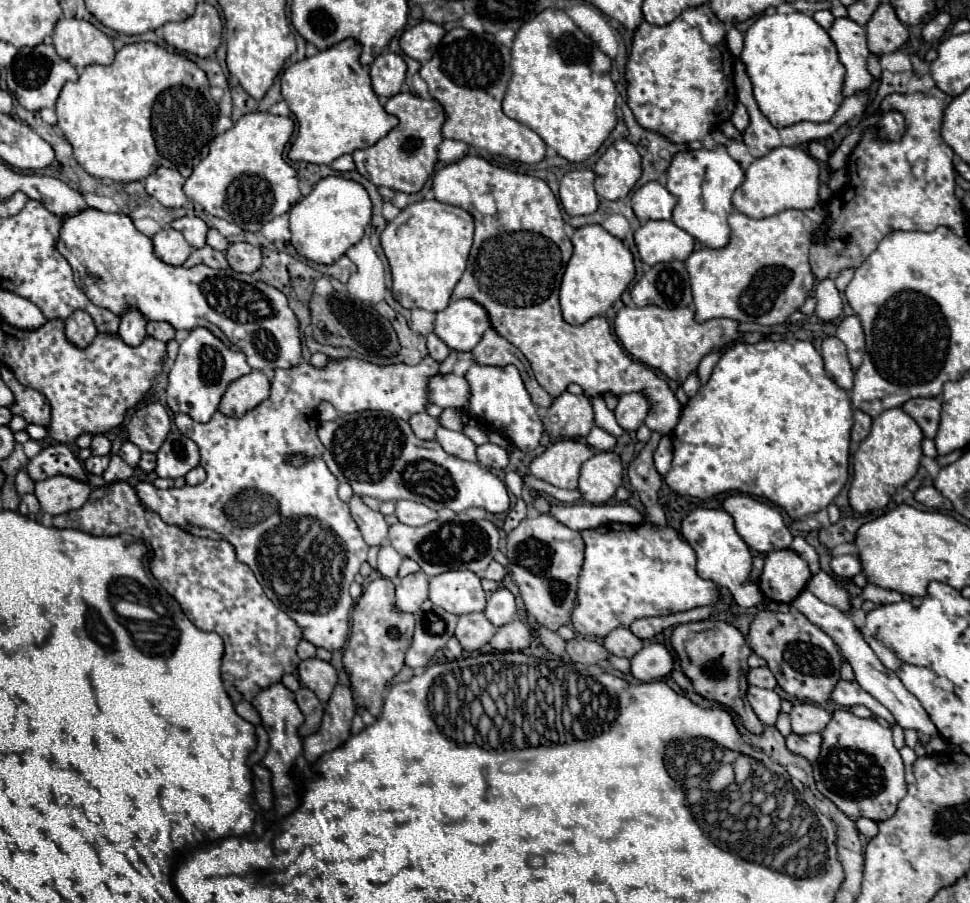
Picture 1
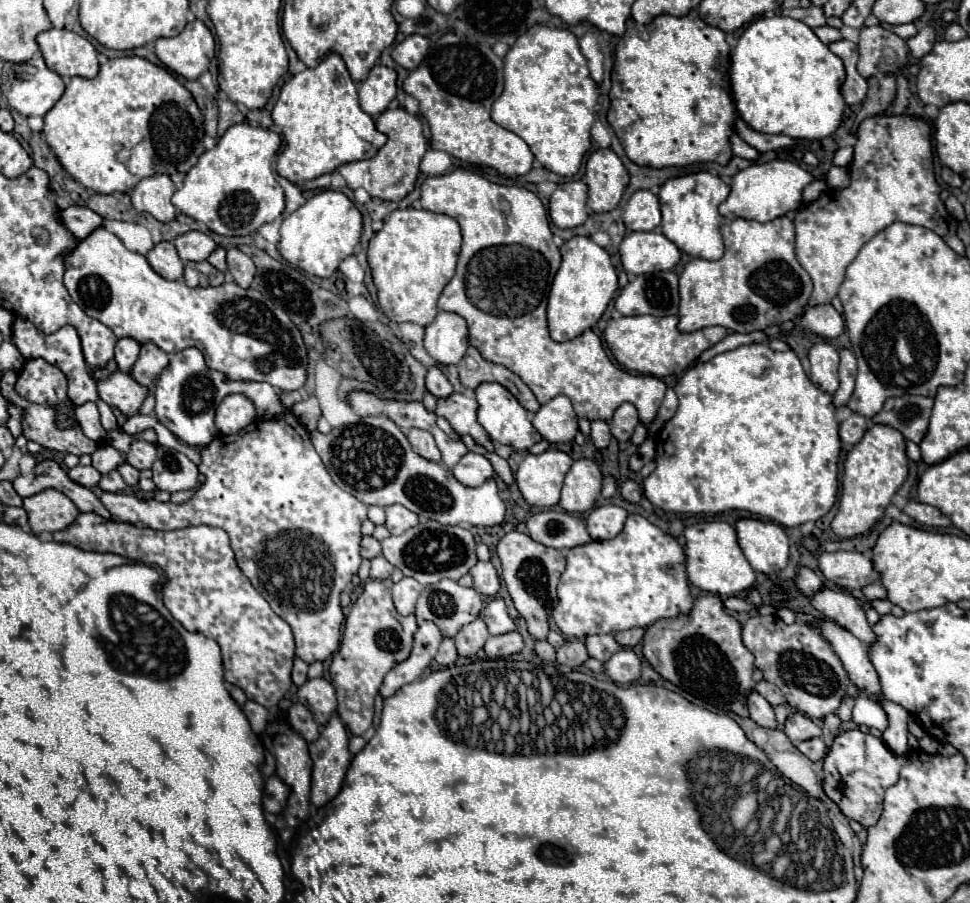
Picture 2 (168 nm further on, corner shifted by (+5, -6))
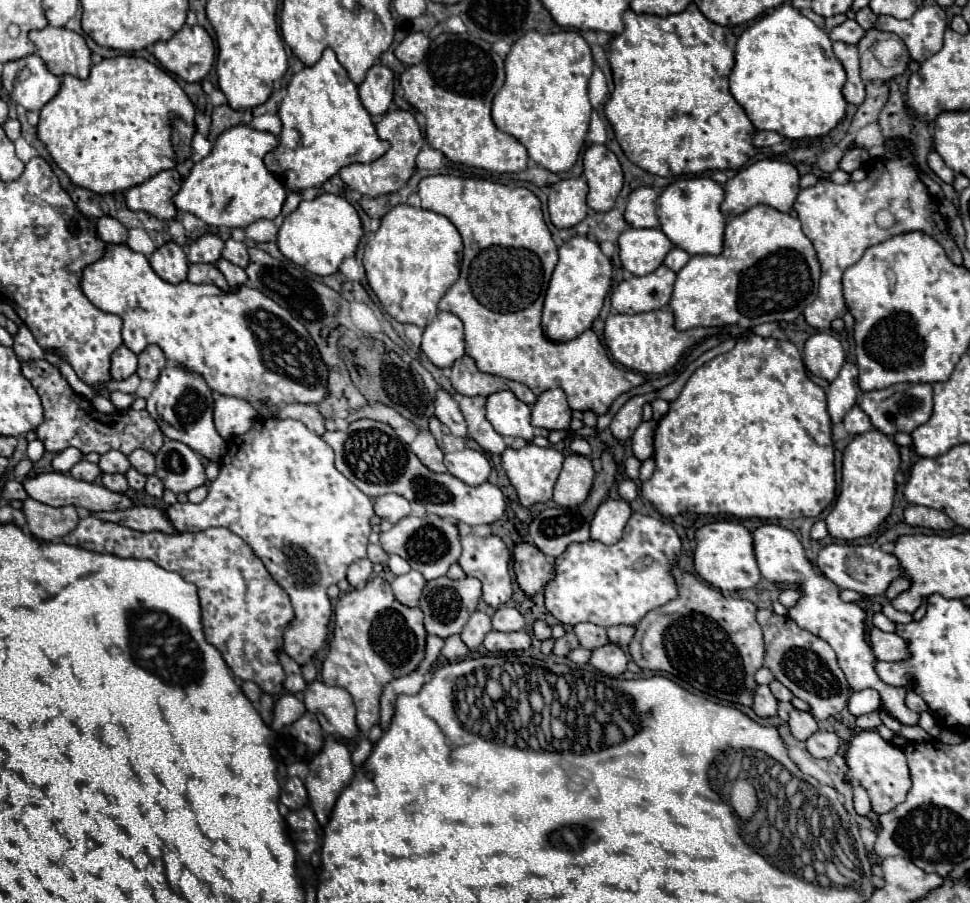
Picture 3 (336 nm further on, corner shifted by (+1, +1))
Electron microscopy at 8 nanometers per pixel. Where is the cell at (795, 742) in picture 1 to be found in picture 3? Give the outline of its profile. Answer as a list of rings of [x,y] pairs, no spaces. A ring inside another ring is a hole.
[[[815,732],[811,738],[807,738],[807,750],[815,758],[831,758],[835,756],[841,740],[835,732]]]

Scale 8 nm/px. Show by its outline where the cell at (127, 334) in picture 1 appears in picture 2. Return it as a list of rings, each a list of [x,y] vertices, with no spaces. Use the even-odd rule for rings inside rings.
[[[129,337],[117,341],[117,345],[115,345],[115,363],[117,363],[117,369],[121,373],[131,373],[137,357],[139,357],[137,341],[131,341]]]

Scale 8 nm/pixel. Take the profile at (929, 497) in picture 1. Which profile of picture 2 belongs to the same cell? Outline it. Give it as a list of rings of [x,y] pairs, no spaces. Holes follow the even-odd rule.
[[[909,501],[903,507],[903,513],[909,515],[911,519],[915,519],[917,523],[925,525],[925,527],[947,527],[947,525],[951,525],[951,521],[943,513],[939,513],[939,509],[935,509],[931,505],[917,503],[917,501]]]

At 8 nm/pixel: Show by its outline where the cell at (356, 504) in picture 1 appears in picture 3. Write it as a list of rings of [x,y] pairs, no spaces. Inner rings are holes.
[[[369,544],[369,546],[367,546],[367,558],[369,558],[371,562],[381,562],[381,564],[385,564],[387,558],[389,558],[389,554],[387,554],[379,544]]]

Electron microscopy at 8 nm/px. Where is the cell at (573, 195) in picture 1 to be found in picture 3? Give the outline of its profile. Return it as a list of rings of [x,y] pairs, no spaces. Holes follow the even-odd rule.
[[[565,178],[551,186],[549,192],[549,212],[551,222],[557,228],[571,228],[579,224],[587,216],[587,180],[579,178]]]

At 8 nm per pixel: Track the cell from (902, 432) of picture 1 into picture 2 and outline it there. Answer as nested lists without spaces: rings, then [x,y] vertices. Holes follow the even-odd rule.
[[[871,425],[865,433],[865,437],[847,453],[845,469],[843,469],[843,493],[839,501],[839,511],[835,519],[831,521],[831,529],[841,539],[851,539],[857,535],[865,535],[871,531],[871,527],[883,517],[887,505],[891,503],[893,493],[901,487],[901,483],[907,479],[907,455],[905,455],[905,439],[901,433],[895,433],[895,429],[887,429],[885,425]]]

